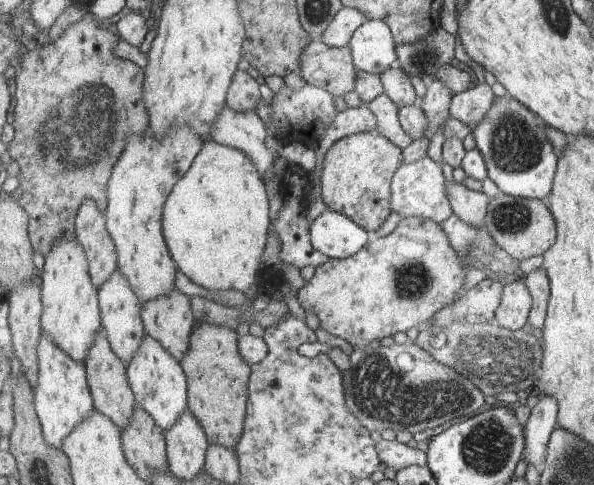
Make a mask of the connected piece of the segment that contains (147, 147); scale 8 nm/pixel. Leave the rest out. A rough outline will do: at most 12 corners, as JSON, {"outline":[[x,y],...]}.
{"outline":[[128,134],[105,214],[144,304],[175,290],[168,197],[205,142]]}

